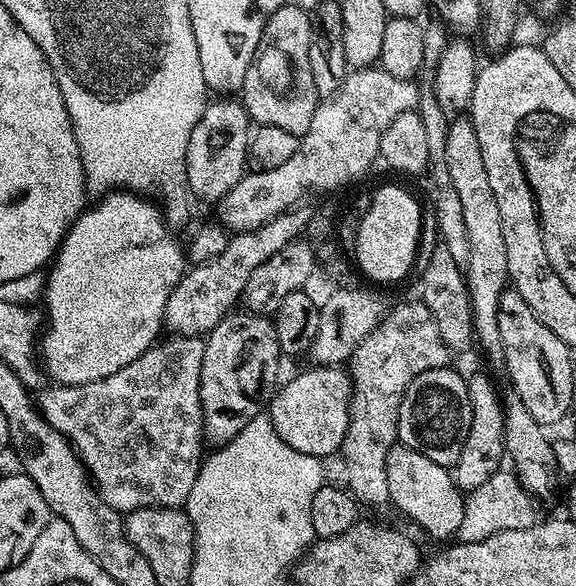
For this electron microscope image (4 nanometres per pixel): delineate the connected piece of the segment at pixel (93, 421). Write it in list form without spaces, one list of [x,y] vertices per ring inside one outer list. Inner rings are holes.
[[[200,336],[169,339],[152,345],[138,360],[118,368],[110,376],[77,386],[56,384],[51,387],[53,390],[38,398],[40,413],[78,451],[80,461],[98,487],[99,497],[111,510],[131,512],[144,506],[183,507],[200,471],[200,449],[206,446],[204,413],[200,407],[205,339]]]

